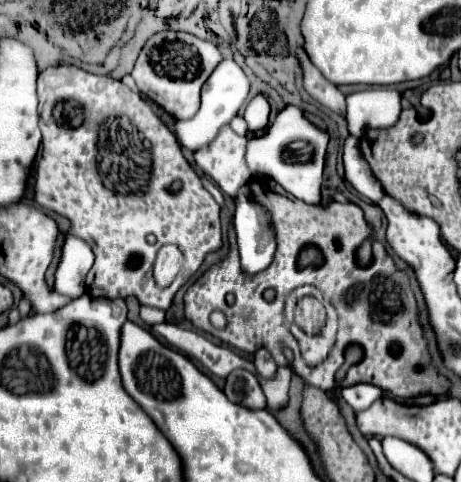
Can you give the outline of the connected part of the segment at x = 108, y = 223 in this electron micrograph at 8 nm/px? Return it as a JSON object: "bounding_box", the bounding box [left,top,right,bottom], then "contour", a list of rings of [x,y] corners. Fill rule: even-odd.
{"bounding_box":[36,65,222,311],"contour":[[[60,65],[42,71],[38,83],[66,83],[66,101],[76,101],[82,107],[82,117],[72,117],[62,125],[52,117],[52,105],[46,105],[40,113],[44,149],[36,167],[36,203],[46,211],[68,217],[72,221],[70,233],[78,235],[92,247],[96,261],[85,279],[92,297],[126,299],[128,295],[134,295],[140,305],[166,311],[172,305],[176,291],[200,269],[206,253],[222,247],[220,205],[204,189],[200,177],[184,159],[176,135],[160,121],[150,105],[138,93],[132,93],[122,81],[92,75],[72,65]],[[122,115],[126,115],[134,127],[140,127],[144,137],[140,137],[128,121],[120,121]],[[150,152],[151,176],[144,195],[120,195],[104,187],[96,157],[104,161],[102,167],[108,167],[110,163],[110,179],[146,179]],[[174,181],[182,181],[178,193],[170,191]],[[166,243],[178,245],[182,251],[182,267],[174,273],[172,285],[160,289],[154,283],[152,267],[158,249]]]}

